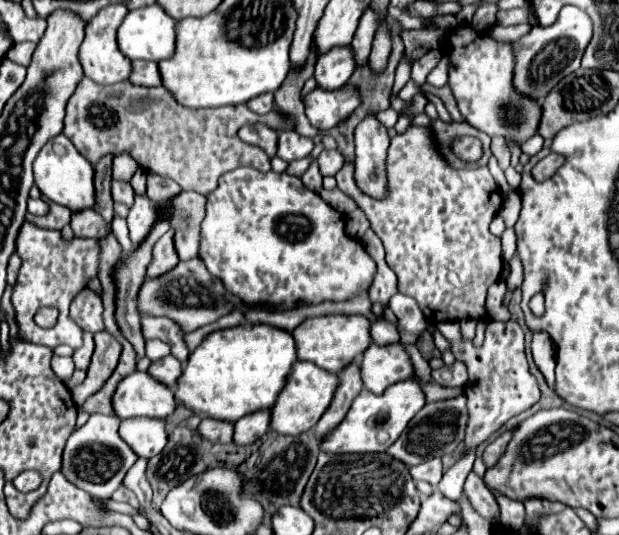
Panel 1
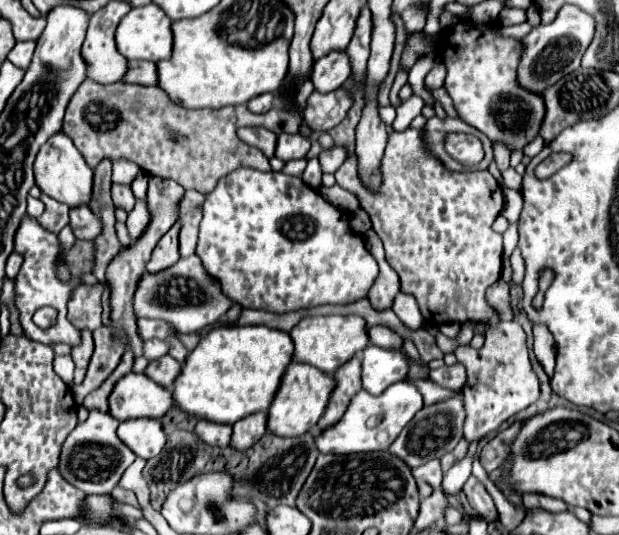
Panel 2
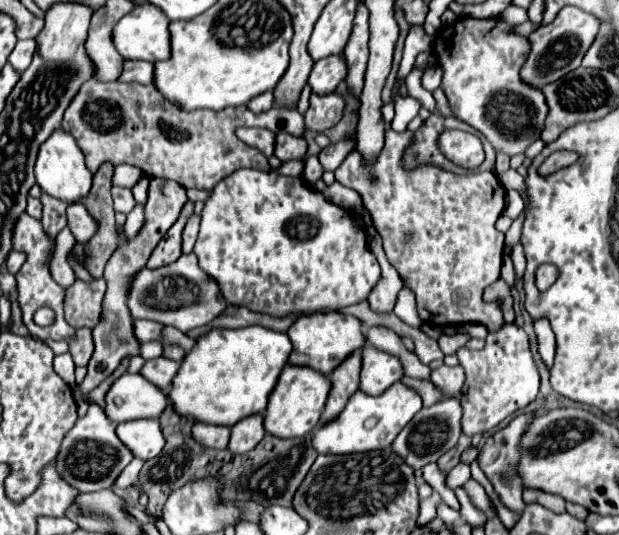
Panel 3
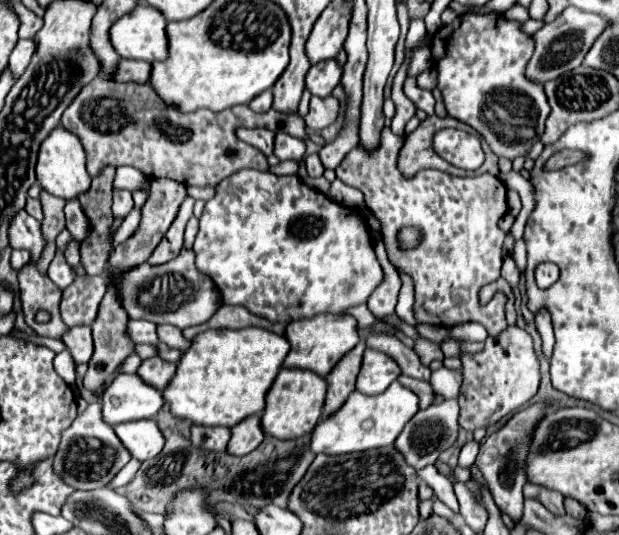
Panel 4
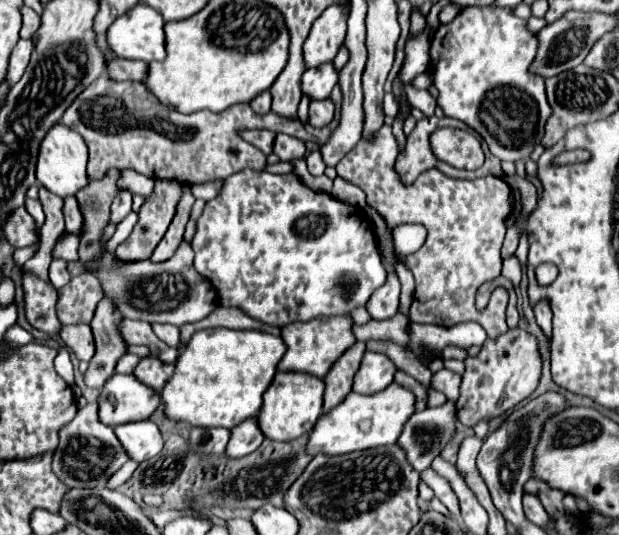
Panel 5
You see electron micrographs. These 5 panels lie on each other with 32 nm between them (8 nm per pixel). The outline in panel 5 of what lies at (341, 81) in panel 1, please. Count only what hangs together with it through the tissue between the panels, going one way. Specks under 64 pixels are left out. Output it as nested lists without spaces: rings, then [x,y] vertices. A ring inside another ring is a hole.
[[[332,62],[320,64],[316,68],[308,68],[304,72],[302,80],[302,92],[308,94],[310,98],[324,100],[330,96],[332,88],[338,84],[338,70],[334,68]]]

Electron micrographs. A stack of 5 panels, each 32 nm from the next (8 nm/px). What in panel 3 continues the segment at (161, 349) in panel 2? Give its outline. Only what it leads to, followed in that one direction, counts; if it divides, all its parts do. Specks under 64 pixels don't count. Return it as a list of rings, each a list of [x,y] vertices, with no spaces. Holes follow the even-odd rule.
[[[160,340],[146,342],[146,344],[142,346],[142,354],[144,354],[146,360],[150,360],[150,358],[158,358],[160,354],[164,354],[164,342],[160,342]]]

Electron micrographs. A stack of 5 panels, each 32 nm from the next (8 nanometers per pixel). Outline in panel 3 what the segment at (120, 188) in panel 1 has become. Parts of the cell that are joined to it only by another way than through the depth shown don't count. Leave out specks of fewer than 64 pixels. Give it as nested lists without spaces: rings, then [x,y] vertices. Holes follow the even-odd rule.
[[[114,186],[114,188],[112,188],[112,198],[114,198],[114,210],[116,210],[116,212],[128,214],[128,212],[136,206],[136,200],[134,200],[134,196],[132,196],[132,190],[128,190],[128,188]]]

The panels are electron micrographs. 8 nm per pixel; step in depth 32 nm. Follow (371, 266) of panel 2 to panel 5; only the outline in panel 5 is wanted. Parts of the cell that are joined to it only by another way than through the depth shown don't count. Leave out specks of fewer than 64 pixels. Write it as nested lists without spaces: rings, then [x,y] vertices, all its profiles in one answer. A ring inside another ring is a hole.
[[[240,170],[232,176],[228,176],[228,180],[222,182],[222,188],[218,192],[218,196],[214,200],[208,200],[204,206],[202,216],[198,218],[198,230],[196,236],[192,240],[192,250],[196,252],[194,258],[194,268],[206,276],[212,286],[218,292],[220,304],[222,306],[238,306],[244,312],[248,312],[248,316],[264,322],[264,324],[272,324],[272,326],[286,326],[290,322],[298,322],[298,320],[312,320],[316,316],[342,316],[342,314],[350,314],[350,310],[364,306],[368,302],[368,298],[372,296],[372,292],[376,288],[380,288],[386,280],[386,272],[382,266],[382,260],[376,252],[376,238],[370,230],[370,224],[366,220],[364,214],[356,214],[356,208],[350,204],[344,204],[340,200],[332,200],[332,196],[324,194],[324,192],[314,192],[310,190],[298,176],[294,174],[270,174],[270,172],[258,172],[258,170]]]

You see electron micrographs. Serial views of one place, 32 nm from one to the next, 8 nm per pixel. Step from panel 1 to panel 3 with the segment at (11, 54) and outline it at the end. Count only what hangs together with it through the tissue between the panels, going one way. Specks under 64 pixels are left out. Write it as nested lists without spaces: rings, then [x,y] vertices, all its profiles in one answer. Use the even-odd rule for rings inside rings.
[[[20,40],[16,44],[16,48],[12,50],[12,54],[8,56],[8,62],[18,70],[18,72],[24,72],[32,60],[32,54],[34,54],[34,48],[36,48],[36,42],[34,40]]]

